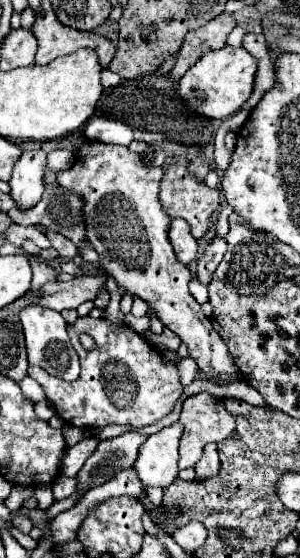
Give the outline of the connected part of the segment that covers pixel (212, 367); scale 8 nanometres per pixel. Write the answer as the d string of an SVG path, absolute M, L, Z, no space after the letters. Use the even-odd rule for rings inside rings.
M101 141L85 143L75 163L57 175L57 183L73 191L83 201L85 235L99 253L99 269L113 277L119 287L141 297L157 317L189 347L201 371L209 375L231 375L241 379L239 369L221 341L211 321L203 315L199 303L189 293L191 271L175 257L169 241L169 223L159 201L161 167L145 165L143 157L125 145L107 145Z

